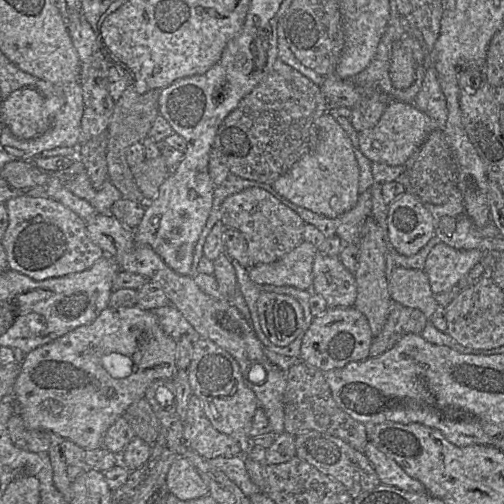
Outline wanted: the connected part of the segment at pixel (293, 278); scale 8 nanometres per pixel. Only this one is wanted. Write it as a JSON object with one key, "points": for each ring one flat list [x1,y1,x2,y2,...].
{"points":[[304,240,276,261,248,268,249,277,259,285,292,286,300,290,311,290,313,263,317,252,314,244]]}

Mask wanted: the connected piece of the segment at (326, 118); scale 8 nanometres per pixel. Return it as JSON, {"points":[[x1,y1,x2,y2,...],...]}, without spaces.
{"points":[[325,112,319,118,316,145,281,175,272,187,298,206,328,218,335,218,355,206,359,196,358,184,359,167,351,140,335,116]]}

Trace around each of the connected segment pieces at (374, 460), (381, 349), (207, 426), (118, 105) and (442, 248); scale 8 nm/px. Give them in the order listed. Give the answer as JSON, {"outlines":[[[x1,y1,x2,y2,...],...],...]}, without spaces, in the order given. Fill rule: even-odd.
{"outlines":[[[370,441,363,453,373,465,381,484,395,486,409,492,427,492,420,481,410,477,394,460,388,458]],[[391,300,387,318,371,344,369,356,375,357,391,349,406,334,421,335,428,322,429,318,419,309]],[[191,395,184,421,183,443,206,460,242,455,240,444,216,430,203,410,201,400]],[[130,82,115,102,113,113,107,126,106,180,110,181,119,190,123,198,135,202,146,203,143,194,135,182,132,168,127,163,126,150,134,143,142,142,147,136,155,118,159,114,158,100,161,90,152,89,144,94,139,94,134,89,132,82]],[[442,242,435,245,423,267,432,292,438,294,451,290,489,254,496,253,487,253,480,249,458,250]]]}

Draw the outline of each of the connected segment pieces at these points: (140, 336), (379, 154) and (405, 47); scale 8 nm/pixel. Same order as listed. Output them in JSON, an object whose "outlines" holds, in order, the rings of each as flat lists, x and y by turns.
{"outlines":[[[137,305,108,306,92,323,77,327,27,353,12,388,18,413,30,429,52,432,86,451,104,448,105,434,129,406,145,397,147,388,154,381,174,378,178,370,176,354,177,341,162,330,151,310]],[[390,101,374,127,357,133,360,150,371,162,397,166,403,165,435,129,434,121,412,103]],[[403,37,392,46,389,75,396,89,409,88,416,76,416,69,422,64,423,49,413,37]]]}

